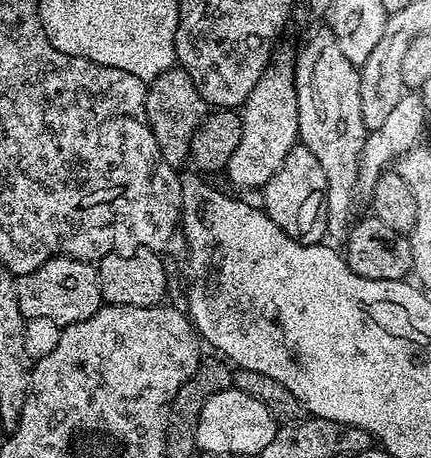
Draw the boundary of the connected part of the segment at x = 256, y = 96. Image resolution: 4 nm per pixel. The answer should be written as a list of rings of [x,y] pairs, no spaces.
[[[285,61],[278,65],[277,62],[270,64],[245,100],[240,110],[242,137],[224,170],[231,184],[238,185],[241,189],[260,190],[279,171],[279,167],[283,167],[283,159],[287,159],[294,145],[298,144],[299,115],[294,72],[294,66],[290,62],[289,65]]]

